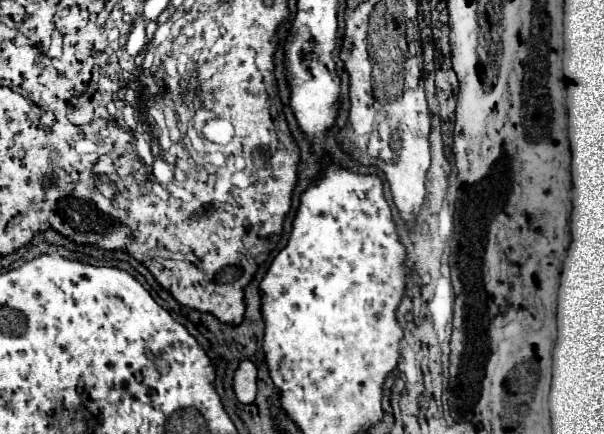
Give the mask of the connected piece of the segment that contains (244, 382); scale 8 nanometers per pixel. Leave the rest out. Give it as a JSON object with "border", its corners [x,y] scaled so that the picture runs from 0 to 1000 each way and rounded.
{"border":[[[402,829],[389,855],[384,882],[392,922],[401,931],[421,931],[425,908],[425,848],[412,829]]]}

